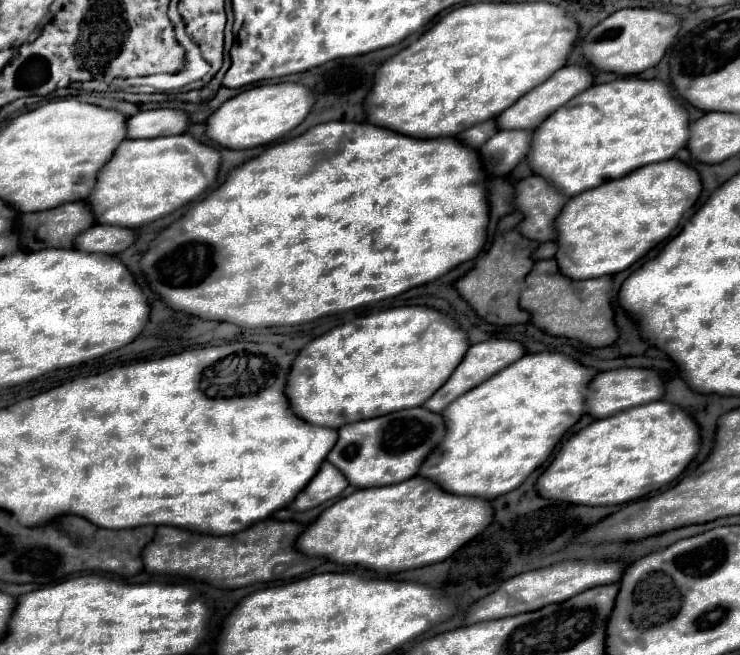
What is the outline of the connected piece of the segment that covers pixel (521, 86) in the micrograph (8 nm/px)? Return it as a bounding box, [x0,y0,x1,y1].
[365,2,579,138]

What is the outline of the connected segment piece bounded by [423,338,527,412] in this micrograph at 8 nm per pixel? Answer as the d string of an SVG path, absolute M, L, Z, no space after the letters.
M491 338L491 340L485 340L485 342L479 342L479 344L473 344L463 362L457 366L455 374L451 374L451 378L445 382L445 386L441 386L431 398L429 402L425 402L423 406L427 406L429 410L437 410L437 412L443 412L455 398L463 396L467 390L479 386L481 382L485 382L487 378L491 378L491 374L497 374L499 370L503 370L503 366L509 366L511 362L519 360L523 354L525 354L525 346L513 338Z

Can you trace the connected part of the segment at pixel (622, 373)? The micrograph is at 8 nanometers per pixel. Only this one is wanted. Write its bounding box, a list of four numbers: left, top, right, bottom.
[587,368,665,418]

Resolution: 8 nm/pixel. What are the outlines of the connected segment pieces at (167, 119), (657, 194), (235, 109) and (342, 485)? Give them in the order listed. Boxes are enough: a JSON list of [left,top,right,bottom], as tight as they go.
[[127,108,191,138],[555,158,701,278],[207,82,315,148],[291,462,349,510]]

